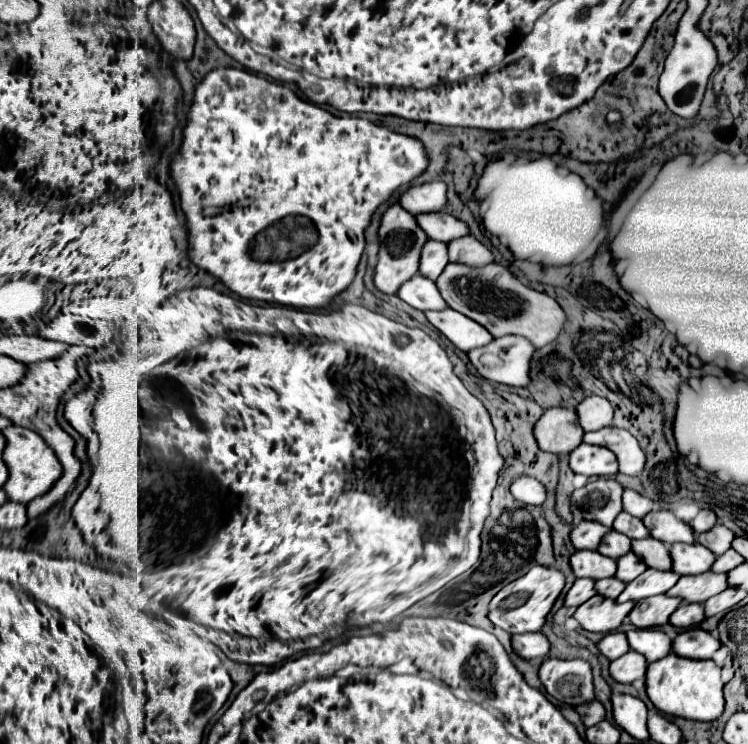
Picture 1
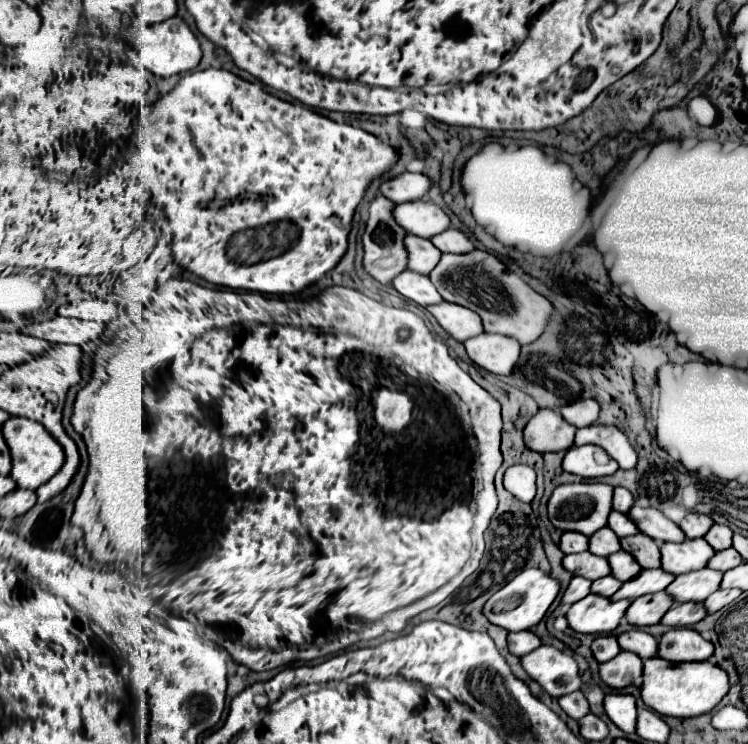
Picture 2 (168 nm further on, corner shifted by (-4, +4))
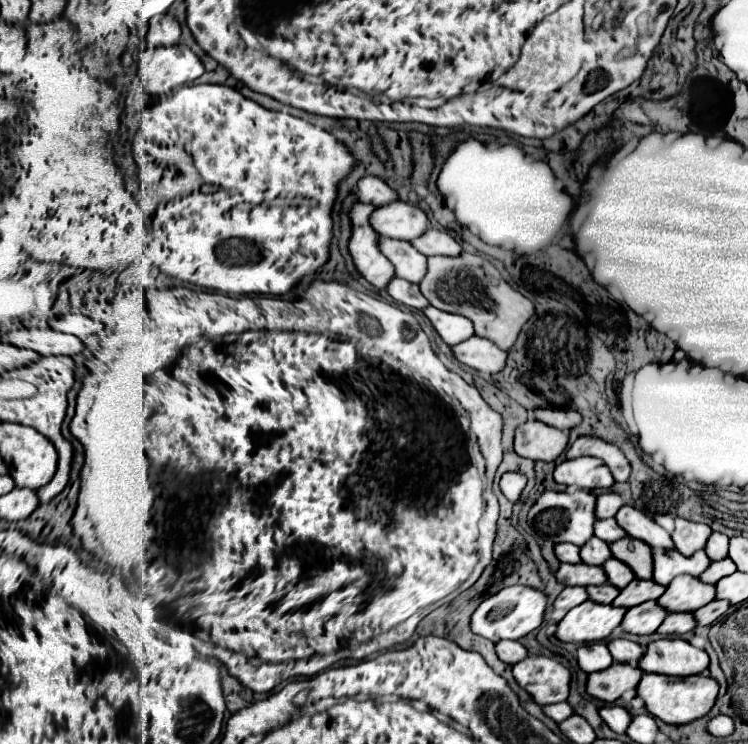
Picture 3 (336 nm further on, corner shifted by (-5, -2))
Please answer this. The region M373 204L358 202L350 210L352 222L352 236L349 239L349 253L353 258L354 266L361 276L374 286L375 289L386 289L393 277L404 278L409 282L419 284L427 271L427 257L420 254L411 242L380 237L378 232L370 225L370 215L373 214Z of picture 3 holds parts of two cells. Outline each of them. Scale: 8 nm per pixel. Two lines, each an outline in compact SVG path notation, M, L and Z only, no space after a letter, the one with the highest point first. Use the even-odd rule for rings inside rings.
M358 202L350 210L352 236L349 239L349 253L354 266L361 276L375 289L386 289L395 277L394 267L389 258L378 249L380 235L370 225L370 215L373 214L373 204Z
M380 237L378 249L389 258L395 277L419 284L427 271L427 257L420 254L411 242Z

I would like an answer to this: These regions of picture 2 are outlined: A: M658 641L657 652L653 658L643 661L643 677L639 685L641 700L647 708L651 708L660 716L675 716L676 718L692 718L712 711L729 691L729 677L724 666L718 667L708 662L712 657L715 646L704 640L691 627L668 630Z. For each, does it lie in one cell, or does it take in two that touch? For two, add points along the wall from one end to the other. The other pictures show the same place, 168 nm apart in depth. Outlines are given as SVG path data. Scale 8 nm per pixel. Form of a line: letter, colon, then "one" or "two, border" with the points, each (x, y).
A: two, border (654, 655), (669, 662), (707, 661)

